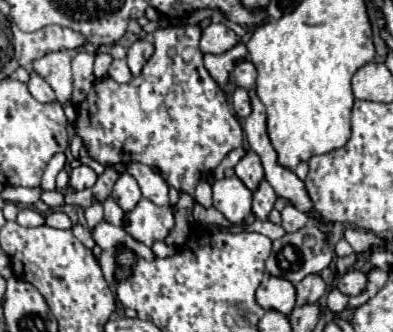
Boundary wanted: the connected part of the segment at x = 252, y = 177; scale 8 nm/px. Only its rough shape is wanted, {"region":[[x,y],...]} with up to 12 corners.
{"region":[[248,150],[236,164],[236,176],[256,190],[264,178],[260,156]]}

